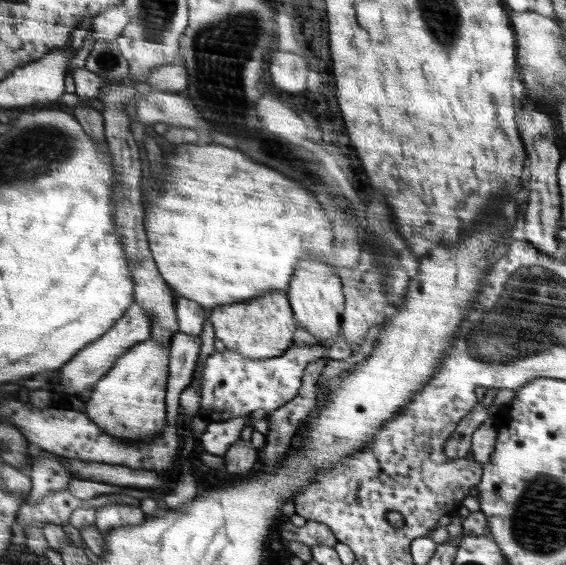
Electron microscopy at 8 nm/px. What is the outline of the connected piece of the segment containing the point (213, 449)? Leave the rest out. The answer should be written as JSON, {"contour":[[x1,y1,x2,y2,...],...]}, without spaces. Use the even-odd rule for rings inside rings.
{"contour":[[255,409,251,414,243,417,234,417,221,423,208,424,200,437,205,451,224,457,229,446,248,432,247,423,249,420,252,422,261,420,266,413,264,409]]}

